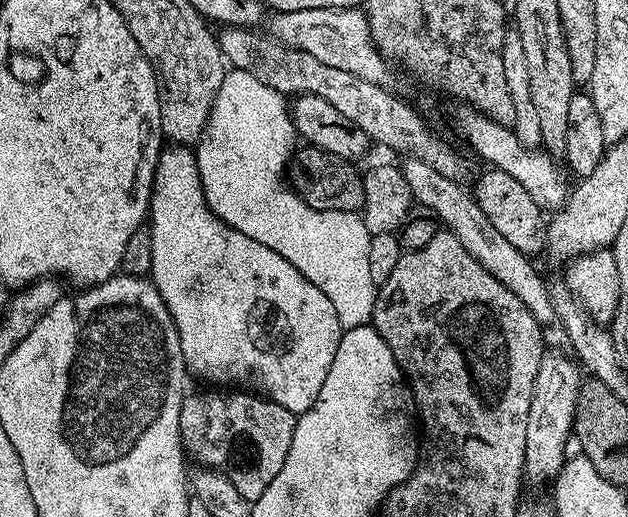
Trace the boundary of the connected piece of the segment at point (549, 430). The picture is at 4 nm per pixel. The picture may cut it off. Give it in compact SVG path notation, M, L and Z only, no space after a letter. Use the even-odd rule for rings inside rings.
M557 350L541 358L533 385L530 411L527 418L525 473L529 479L542 478L552 483L567 465L565 444L573 434L574 413L577 410L578 390L583 381L580 365L570 356ZM555 477L553 480L552 478Z

